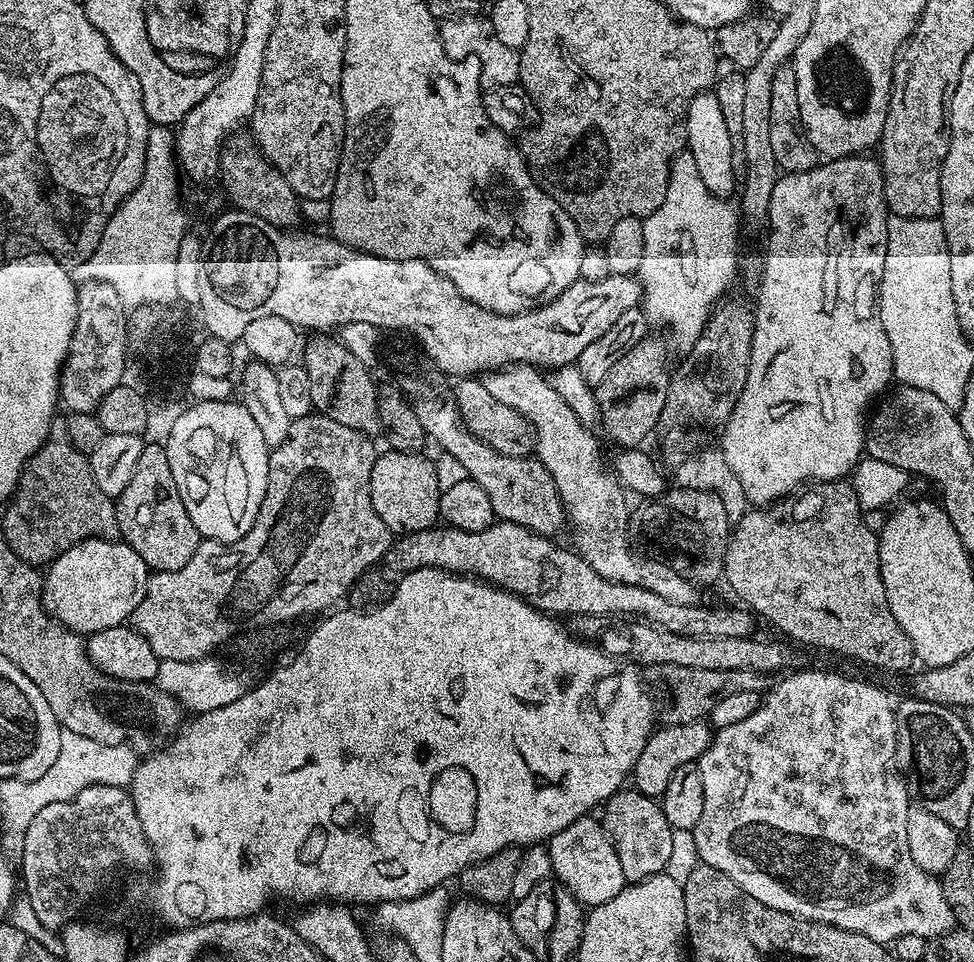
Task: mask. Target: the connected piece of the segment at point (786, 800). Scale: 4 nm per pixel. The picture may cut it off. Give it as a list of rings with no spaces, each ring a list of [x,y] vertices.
[[[795,672],[788,674],[793,676],[785,675],[785,680],[761,699],[754,714],[742,722],[719,729],[713,735],[708,749],[700,755],[698,767],[702,774],[702,818],[698,818],[695,828],[691,829],[697,844],[699,863],[722,870],[722,874],[736,882],[746,894],[750,894],[750,898],[758,898],[758,902],[774,910],[789,912],[803,920],[833,924],[854,934],[866,934],[866,938],[874,938],[874,942],[885,946],[908,934],[925,938],[945,936],[953,931],[954,921],[944,897],[943,883],[933,873],[922,870],[914,858],[910,858],[910,846],[906,842],[910,797],[896,766],[894,700],[878,685],[867,684],[864,680],[850,680],[846,676],[835,676],[832,672]]]

